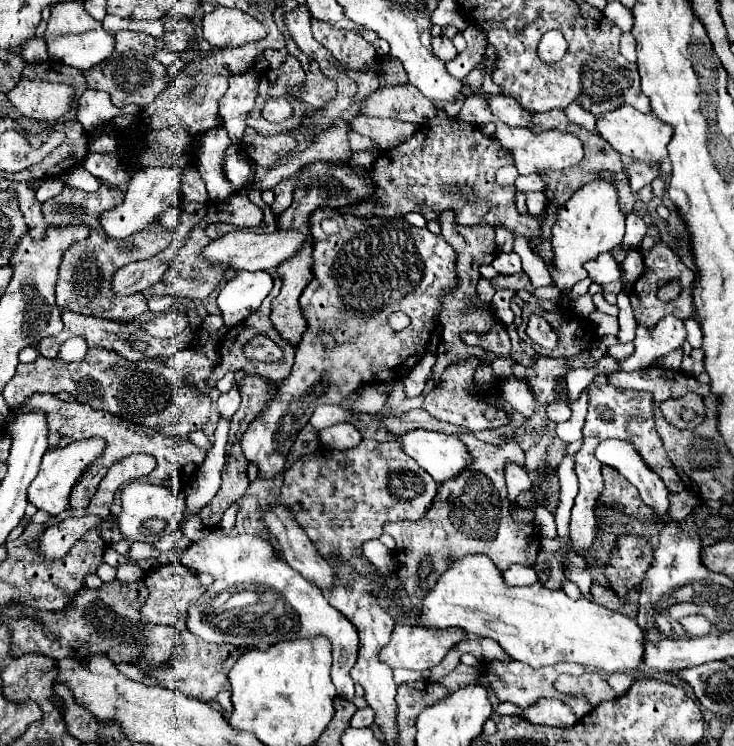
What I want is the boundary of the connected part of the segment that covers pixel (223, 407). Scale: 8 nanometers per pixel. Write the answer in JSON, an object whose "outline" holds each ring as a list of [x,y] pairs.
{"outline":[[[233,383],[233,387],[231,387],[227,393],[223,393],[223,395],[219,397],[219,401],[217,401],[217,403],[219,403],[219,413],[221,413],[221,417],[231,419],[231,417],[233,417],[233,413],[239,409],[239,403],[241,403],[237,383]]]}

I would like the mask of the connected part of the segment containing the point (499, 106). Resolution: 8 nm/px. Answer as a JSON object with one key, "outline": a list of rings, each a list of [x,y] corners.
{"outline":[[[477,93],[481,99],[487,101],[491,113],[499,117],[503,123],[511,127],[531,127],[531,113],[519,107],[517,99],[507,95],[491,95],[491,93]]]}

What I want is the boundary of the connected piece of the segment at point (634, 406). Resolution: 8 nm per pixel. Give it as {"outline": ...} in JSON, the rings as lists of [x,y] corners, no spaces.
{"outline":[[[593,385],[587,389],[587,397],[589,397],[589,411],[585,417],[585,427],[583,427],[583,435],[585,435],[585,443],[583,447],[595,449],[603,439],[627,439],[631,441],[637,451],[643,455],[645,463],[657,471],[663,479],[663,483],[667,485],[669,491],[683,491],[685,485],[683,481],[679,481],[679,475],[675,473],[673,463],[667,459],[661,439],[653,429],[653,409],[651,409],[651,393],[643,393],[643,391],[629,391],[629,389],[615,389],[613,385],[605,385],[603,389],[595,389]]]}

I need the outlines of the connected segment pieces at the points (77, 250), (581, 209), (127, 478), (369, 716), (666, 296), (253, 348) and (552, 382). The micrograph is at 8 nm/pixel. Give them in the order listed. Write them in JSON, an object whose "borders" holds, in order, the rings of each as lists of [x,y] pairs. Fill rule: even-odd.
{"borders":[[[[103,185],[103,187],[101,187],[99,191],[95,191],[95,193],[83,193],[83,191],[71,191],[71,189],[65,189],[65,193],[61,193],[61,195],[57,195],[57,197],[53,197],[53,199],[49,199],[49,201],[43,203],[43,216],[49,225],[53,225],[53,227],[73,225],[71,219],[77,219],[77,217],[67,217],[66,214],[61,214],[57,211],[59,205],[71,203],[71,205],[77,205],[77,207],[83,207],[83,209],[85,209],[85,215],[79,217],[79,219],[81,219],[81,225],[87,225],[87,227],[89,227],[89,237],[83,239],[83,241],[79,241],[79,243],[73,243],[73,245],[63,253],[61,267],[59,267],[59,281],[57,281],[57,305],[59,305],[61,309],[69,309],[69,311],[83,313],[83,315],[95,315],[95,317],[99,317],[99,319],[109,319],[109,321],[119,321],[119,323],[131,323],[131,321],[137,321],[139,315],[143,315],[143,313],[149,311],[147,299],[145,299],[141,293],[135,293],[135,295],[131,295],[131,297],[115,297],[115,295],[111,293],[109,281],[111,281],[111,275],[113,275],[119,267],[123,267],[123,265],[127,265],[127,263],[131,263],[131,261],[139,261],[139,259],[153,257],[155,253],[163,251],[163,249],[171,243],[173,237],[171,237],[171,231],[169,231],[169,229],[161,227],[161,221],[155,221],[155,223],[149,225],[149,229],[139,231],[135,239],[127,239],[127,241],[135,243],[135,251],[131,251],[131,253],[121,253],[119,249],[121,249],[121,245],[125,245],[125,241],[119,243],[119,241],[111,239],[111,237],[103,231],[103,227],[101,227],[101,215],[103,215],[105,211],[111,211],[111,209],[115,209],[117,205],[121,205],[121,203],[123,203],[123,197],[125,197],[125,195],[123,195],[121,189],[111,187],[111,185]]],[[[591,181],[573,193],[573,197],[559,211],[551,237],[553,259],[549,265],[549,273],[553,285],[559,289],[557,305],[561,309],[567,309],[571,305],[569,293],[573,285],[587,277],[583,265],[589,259],[595,259],[601,251],[613,251],[617,245],[621,245],[623,235],[625,235],[625,215],[619,207],[617,191],[609,181]]],[[[129,455],[127,459],[123,457],[121,461],[115,461],[107,475],[101,481],[101,489],[97,491],[97,495],[91,499],[89,507],[99,507],[99,515],[107,517],[109,515],[109,507],[113,503],[113,495],[115,489],[125,485],[125,483],[133,483],[145,475],[149,475],[155,469],[155,459],[151,455]]],[[[363,707],[363,709],[357,709],[353,719],[351,719],[351,725],[353,727],[369,727],[373,723],[373,717],[375,713],[371,711],[371,707]]],[[[675,279],[665,283],[663,287],[659,287],[659,299],[663,299],[663,301],[673,301],[679,297],[679,293],[681,293],[681,285]]],[[[261,335],[261,341],[249,341],[245,347],[247,357],[259,361],[277,361],[283,355],[283,349],[267,335]]],[[[541,357],[533,363],[531,369],[523,365],[513,365],[513,375],[517,379],[527,379],[533,385],[533,391],[537,393],[541,403],[551,403],[555,401],[555,389],[557,389],[557,377],[565,377],[569,371],[567,363],[563,359],[551,359],[551,357]]]]}

